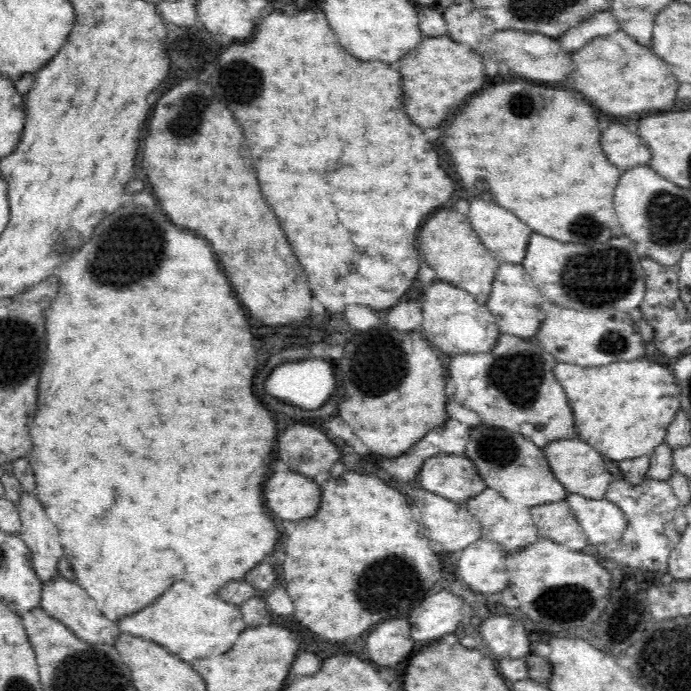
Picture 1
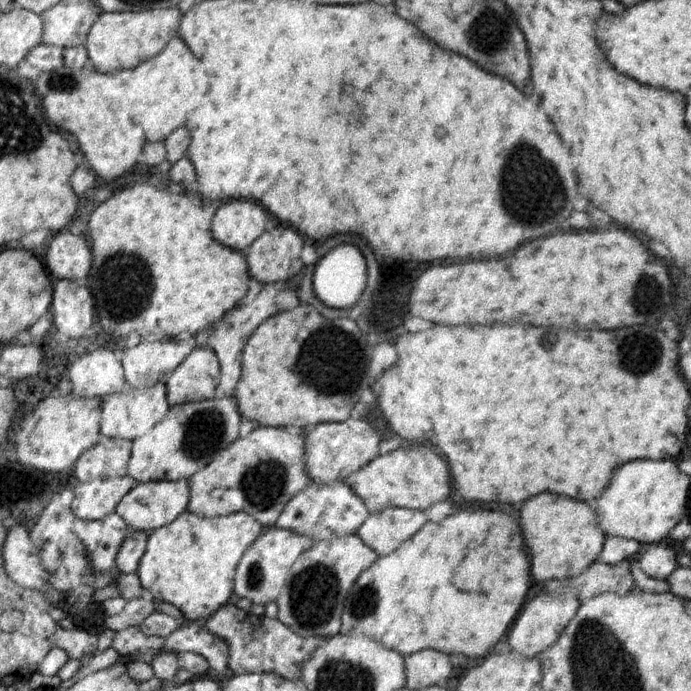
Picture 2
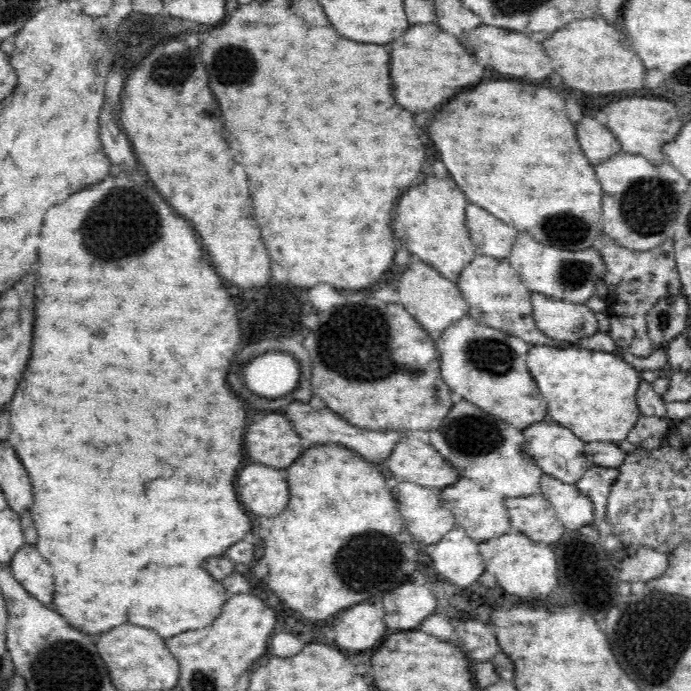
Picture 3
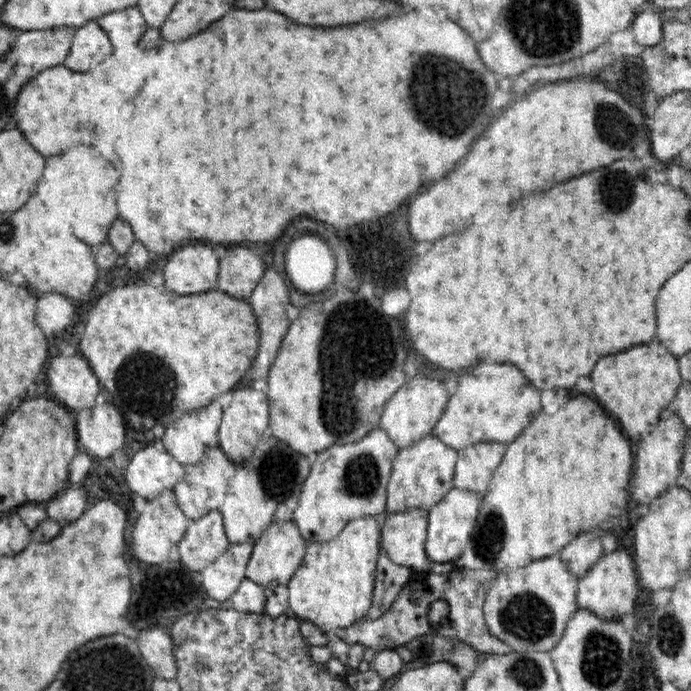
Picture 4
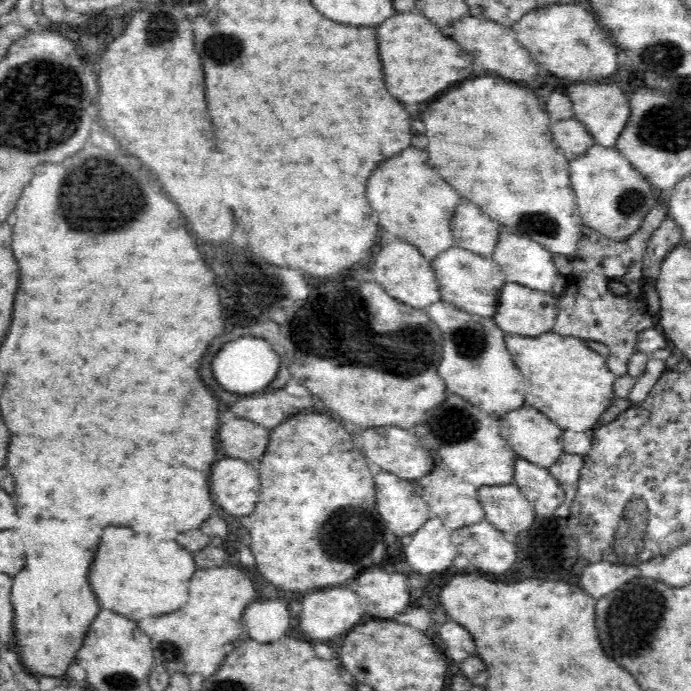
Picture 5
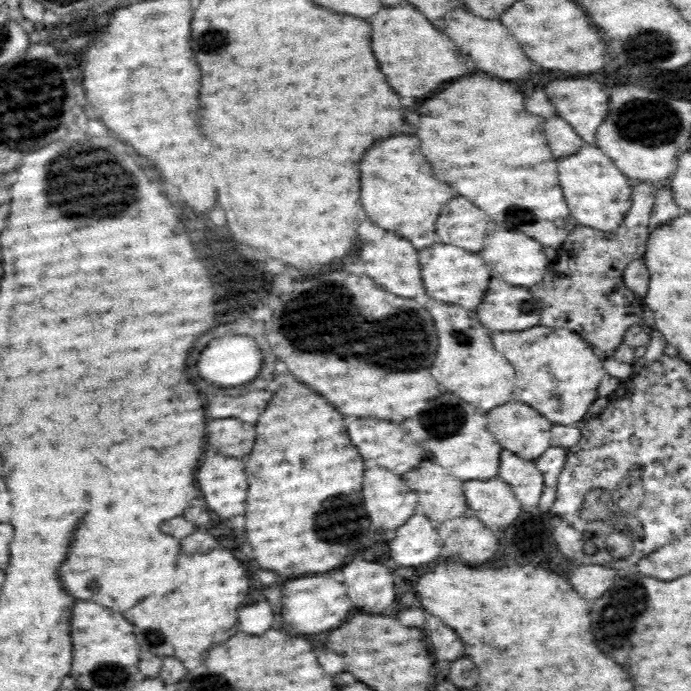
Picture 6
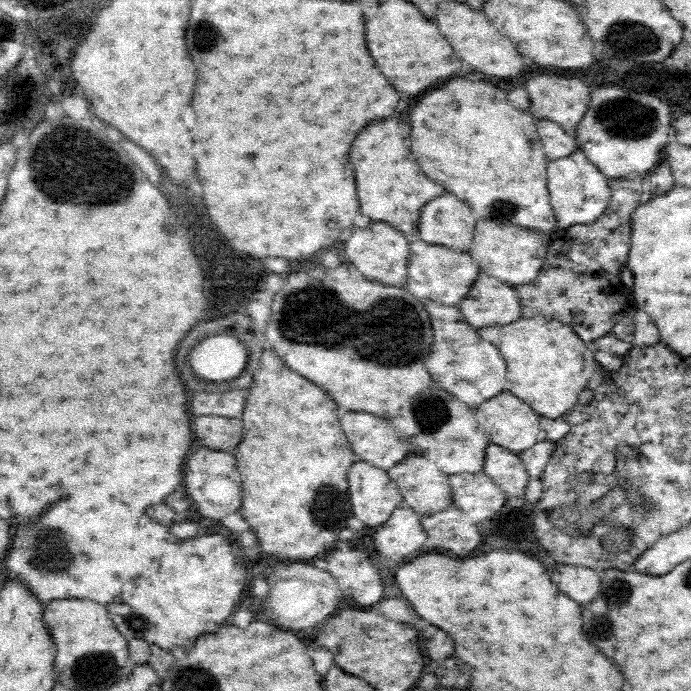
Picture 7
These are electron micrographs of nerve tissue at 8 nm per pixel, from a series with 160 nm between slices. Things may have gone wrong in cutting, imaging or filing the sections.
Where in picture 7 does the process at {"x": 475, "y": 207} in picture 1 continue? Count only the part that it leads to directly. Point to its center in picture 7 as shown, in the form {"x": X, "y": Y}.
{"x": 448, "y": 222}

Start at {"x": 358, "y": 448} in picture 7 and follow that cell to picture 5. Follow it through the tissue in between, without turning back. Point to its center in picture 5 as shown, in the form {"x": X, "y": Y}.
{"x": 399, "y": 451}

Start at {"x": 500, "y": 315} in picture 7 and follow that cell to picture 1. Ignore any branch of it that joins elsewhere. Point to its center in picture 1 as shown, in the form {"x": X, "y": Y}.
{"x": 600, "y": 338}

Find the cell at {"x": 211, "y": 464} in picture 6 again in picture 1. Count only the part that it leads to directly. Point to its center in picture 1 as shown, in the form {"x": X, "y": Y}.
{"x": 292, "y": 497}

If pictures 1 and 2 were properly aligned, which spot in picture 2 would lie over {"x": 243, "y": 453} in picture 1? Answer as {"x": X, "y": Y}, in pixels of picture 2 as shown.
{"x": 288, "y": 209}

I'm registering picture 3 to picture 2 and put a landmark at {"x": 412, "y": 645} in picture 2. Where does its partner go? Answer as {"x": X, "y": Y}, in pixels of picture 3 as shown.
{"x": 594, "y": 165}

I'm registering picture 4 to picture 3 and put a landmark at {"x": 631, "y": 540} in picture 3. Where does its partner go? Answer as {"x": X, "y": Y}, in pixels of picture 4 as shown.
{"x": 192, "y": 655}

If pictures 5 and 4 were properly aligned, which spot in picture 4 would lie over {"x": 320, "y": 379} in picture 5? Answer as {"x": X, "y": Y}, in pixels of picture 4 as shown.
{"x": 309, "y": 325}

